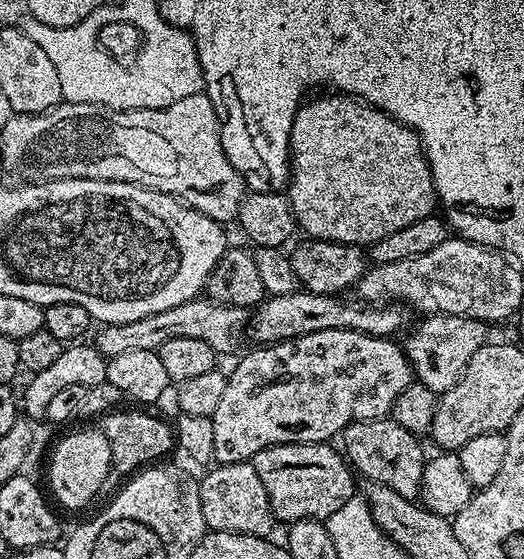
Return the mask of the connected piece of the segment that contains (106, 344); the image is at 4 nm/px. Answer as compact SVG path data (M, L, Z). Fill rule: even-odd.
M196 298L173 310L161 310L161 314L149 314L149 318L139 318L137 322L108 324L94 333L95 349L102 356L112 357L125 354L125 350L157 350L169 338L201 338L217 354L231 352L239 344L239 336L248 327L249 312L246 308L234 308L228 304L217 304L210 298Z

